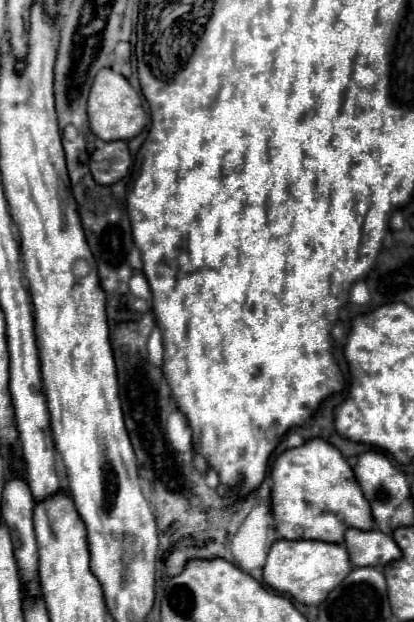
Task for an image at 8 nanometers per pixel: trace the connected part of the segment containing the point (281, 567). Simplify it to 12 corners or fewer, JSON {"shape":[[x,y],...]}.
{"shape":[[341,543],[271,545],[263,579],[319,605],[351,571]]}

